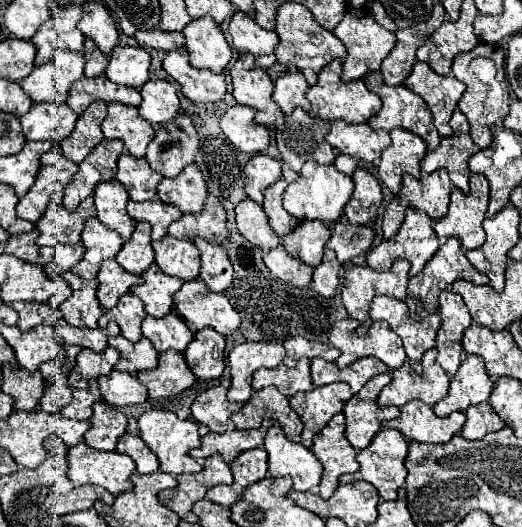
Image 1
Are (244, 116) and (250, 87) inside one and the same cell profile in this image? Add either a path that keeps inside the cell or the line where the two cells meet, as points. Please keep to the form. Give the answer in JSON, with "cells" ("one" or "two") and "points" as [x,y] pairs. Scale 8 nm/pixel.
{"cells":"two","points":[[236,104],[252,107],[256,111],[255,121],[259,125],[264,125],[269,129]]}

